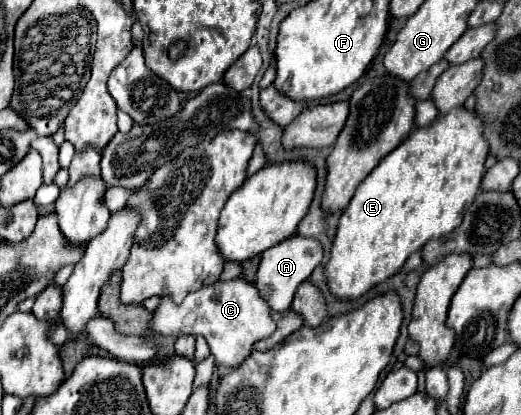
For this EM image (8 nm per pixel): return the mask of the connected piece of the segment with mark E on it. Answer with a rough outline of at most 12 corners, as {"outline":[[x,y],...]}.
{"outline":[[458,106],[362,180],[326,264],[336,298],[458,228],[488,142]]}

